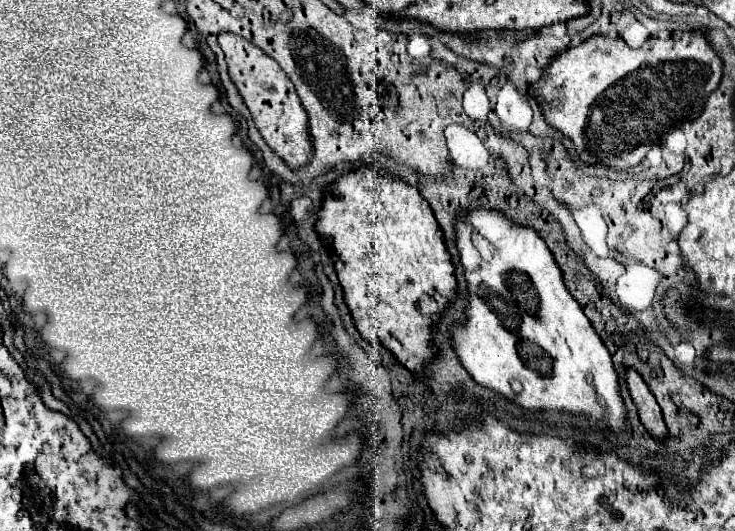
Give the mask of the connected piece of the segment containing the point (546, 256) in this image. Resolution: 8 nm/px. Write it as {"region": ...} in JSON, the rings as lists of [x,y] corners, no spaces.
{"region":[[[475,210],[475,212],[469,212],[467,216],[461,216],[457,222],[457,248],[461,252],[461,264],[465,268],[465,278],[467,278],[471,302],[467,306],[469,322],[465,326],[453,326],[453,348],[455,348],[463,368],[473,376],[473,380],[477,384],[481,384],[483,388],[489,388],[489,390],[505,396],[507,400],[511,400],[513,404],[517,404],[525,410],[541,410],[541,412],[555,412],[555,414],[565,412],[565,414],[587,416],[587,418],[595,420],[599,428],[611,428],[615,434],[625,432],[629,426],[627,424],[627,408],[625,408],[623,398],[621,398],[619,376],[615,372],[611,354],[609,354],[609,350],[605,350],[605,344],[601,342],[601,338],[597,338],[597,332],[593,330],[593,326],[589,324],[589,320],[581,312],[581,306],[567,292],[567,288],[561,280],[561,270],[555,264],[553,254],[549,252],[545,242],[537,236],[537,232],[531,228],[515,226],[513,222],[509,222],[503,214],[499,214],[495,210]]]}

